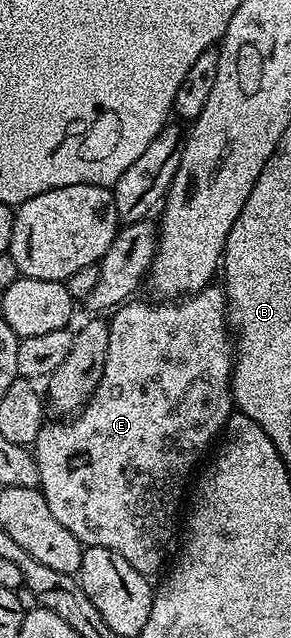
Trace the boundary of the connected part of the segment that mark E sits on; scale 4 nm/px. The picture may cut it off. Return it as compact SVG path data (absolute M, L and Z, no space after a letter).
M219 284L207 285L204 289L200 289L183 299L156 303L160 305L147 305L144 301L136 300L129 300L111 314L110 347L106 351L106 367L102 371L102 379L98 383L94 395L85 403L84 408L71 419L49 420L41 427L34 446L34 456L40 475L38 488L43 493L46 504L50 507L50 512L54 514L54 519L58 519L58 523L62 523L62 527L66 527L66 531L73 533L80 540L81 545L106 547L110 551L122 555L122 559L126 559L126 563L130 563L130 567L134 567L134 571L138 571L143 577L152 579L155 578L156 572L159 574L165 568L166 562L169 560L168 548L171 547L175 537L177 540L178 526L182 521L180 504L183 501L185 504L186 501L184 488L188 485L188 476L191 475L192 468L196 464L198 464L197 466L201 464L200 456L207 451L208 444L212 440L213 444L221 436L225 423L229 417L233 416L234 402L230 378L234 360L234 341L230 336L230 326L226 316L226 298L223 288Z

